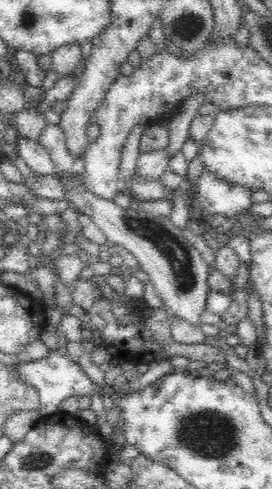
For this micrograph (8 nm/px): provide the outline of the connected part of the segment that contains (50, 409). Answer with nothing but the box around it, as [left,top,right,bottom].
[17,352,102,418]

